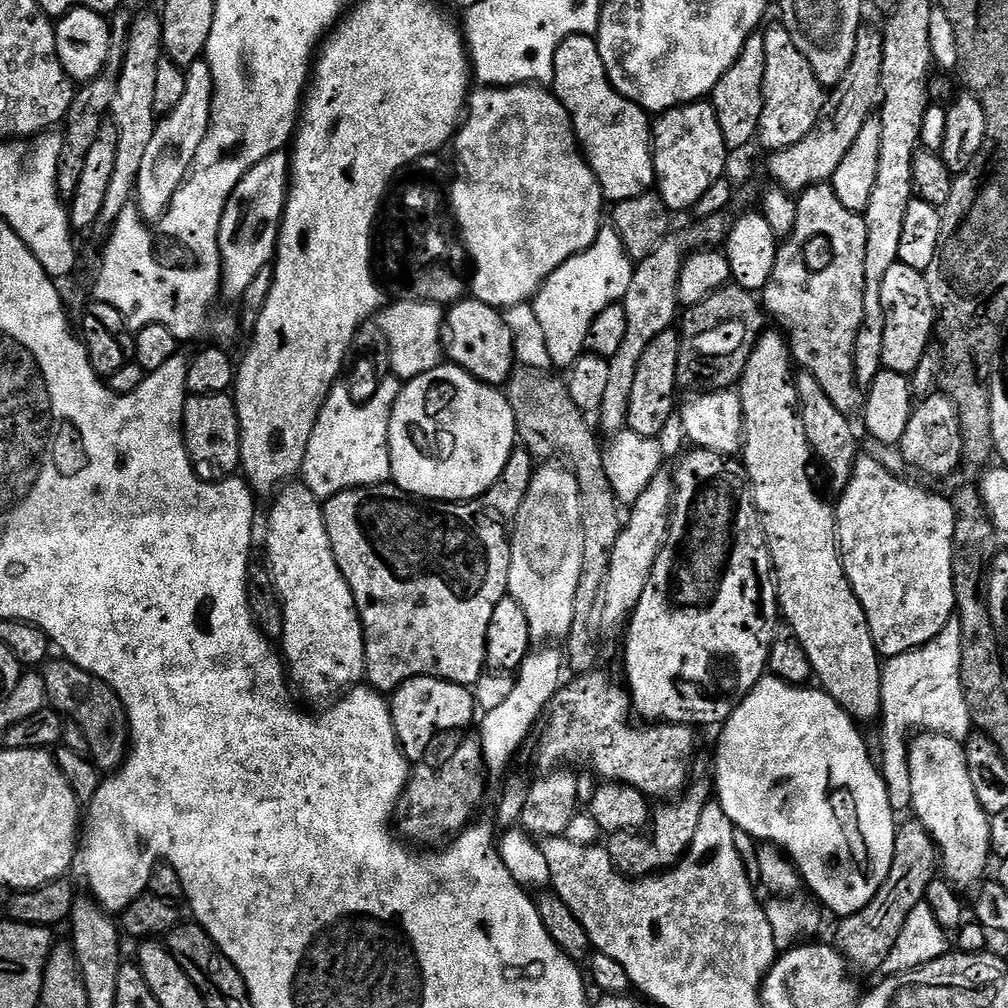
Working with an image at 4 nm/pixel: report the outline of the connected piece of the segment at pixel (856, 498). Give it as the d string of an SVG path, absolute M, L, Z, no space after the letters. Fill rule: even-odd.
M857 461L852 467L852 475L848 484L839 493L840 505L836 504L834 511L836 517L836 539L839 545L839 553L843 559L845 578L849 580L852 587L852 595L861 604L868 619L869 630L872 632L873 642L879 655L884 658L891 658L898 654L906 654L915 648L921 648L928 644L957 615L957 604L955 598L955 574L952 572L952 564L958 555L958 547L955 540L956 510L953 501L947 496L935 496L932 492L923 492L904 480L899 480L892 472L887 472L882 465L876 462Z

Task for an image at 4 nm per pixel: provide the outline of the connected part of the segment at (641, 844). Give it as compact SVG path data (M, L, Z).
M700 780L687 789L683 797L684 804L664 802L660 809L654 812L656 820L656 837L653 840L635 840L632 834L612 834L607 837L606 847L610 858L615 864L615 871L628 878L643 878L667 870L677 863L689 851L692 839L698 831L698 826L705 819L704 807L708 804L710 784Z

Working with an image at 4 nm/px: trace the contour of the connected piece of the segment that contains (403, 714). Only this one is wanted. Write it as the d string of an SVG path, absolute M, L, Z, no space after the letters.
M433 676L410 678L390 696L392 721L396 727L396 739L405 753L420 752L428 747L439 732L452 732L464 728L472 719L475 721L476 700L471 687L455 684L449 680L439 680Z

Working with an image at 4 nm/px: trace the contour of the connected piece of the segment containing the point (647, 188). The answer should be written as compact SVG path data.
M591 35L586 36L571 36L566 38L558 46L556 51L556 57L552 63L550 72L551 75L556 75L556 85L554 85L554 91L557 98L562 102L562 106L572 117L572 130L574 133L574 139L582 153L583 159L587 161L587 164L591 166L593 174L596 176L596 180L600 183L600 189L604 192L604 199L608 202L619 202L622 200L629 200L630 198L638 198L643 196L644 193L653 191L656 184L656 161L654 159L654 128L648 119L650 119L649 113L644 110L643 107L635 99L628 99L624 96L619 87L611 84L608 80L608 72L604 68L602 54L599 52L599 43L596 40L592 41Z

